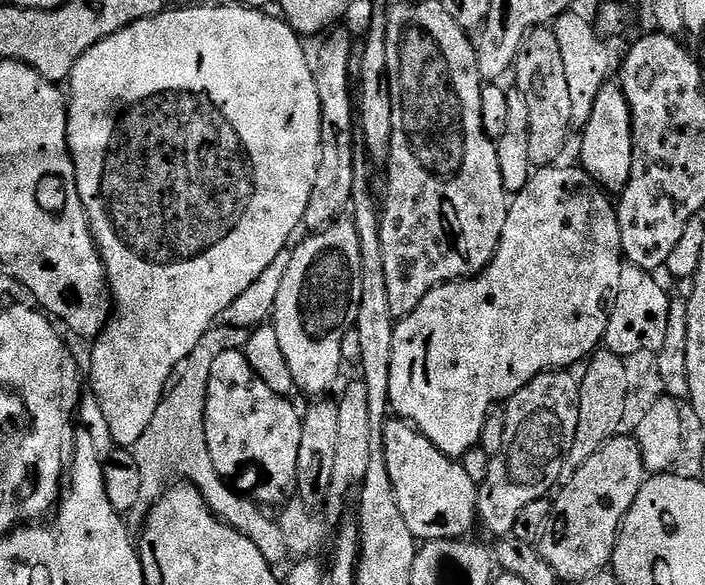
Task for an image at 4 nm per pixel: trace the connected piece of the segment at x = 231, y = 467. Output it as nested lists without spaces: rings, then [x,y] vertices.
[[[229,350],[217,354],[208,379],[208,402],[204,405],[204,433],[210,458],[218,474],[225,478],[233,478],[232,476],[238,475],[243,468],[261,468],[265,480],[264,484],[257,486],[257,497],[255,496],[261,505],[272,504],[275,500],[282,499],[288,491],[293,491],[296,483],[304,421],[301,413],[296,413],[292,402],[289,397],[278,395],[263,381],[263,378],[252,368],[243,351]]]

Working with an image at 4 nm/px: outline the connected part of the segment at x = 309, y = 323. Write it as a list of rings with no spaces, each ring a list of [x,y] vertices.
[[[337,222],[329,225],[325,230],[309,235],[309,240],[304,240],[296,248],[296,253],[292,256],[292,261],[283,269],[284,281],[281,282],[281,289],[278,291],[278,298],[274,311],[274,327],[278,334],[278,342],[282,342],[282,350],[286,354],[286,360],[290,366],[290,370],[296,379],[297,389],[302,393],[309,392],[312,398],[320,398],[328,392],[336,384],[336,379],[340,376],[340,367],[344,364],[344,339],[356,327],[356,319],[358,318],[359,302],[362,301],[362,253],[359,246],[358,232],[351,222]]]

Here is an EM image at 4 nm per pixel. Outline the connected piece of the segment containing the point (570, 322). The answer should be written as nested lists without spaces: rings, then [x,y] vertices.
[[[551,166],[539,169],[529,184],[522,191],[515,193],[514,199],[511,201],[506,226],[492,263],[479,276],[458,280],[451,284],[439,284],[410,315],[403,317],[395,325],[393,356],[387,389],[387,397],[390,401],[392,400],[392,406],[397,411],[395,413],[413,425],[416,431],[422,433],[428,440],[436,438],[446,428],[446,424],[442,420],[468,420],[468,445],[472,449],[477,447],[481,443],[480,435],[483,434],[484,427],[488,424],[488,415],[491,414],[492,407],[499,400],[501,402],[509,401],[512,396],[518,394],[524,386],[543,372],[556,369],[568,370],[574,366],[571,364],[576,364],[579,360],[587,361],[601,347],[608,329],[610,305],[617,299],[620,291],[620,279],[624,273],[625,263],[626,257],[620,233],[620,213],[613,197],[597,184],[596,179],[584,171],[583,167],[556,168]]]

